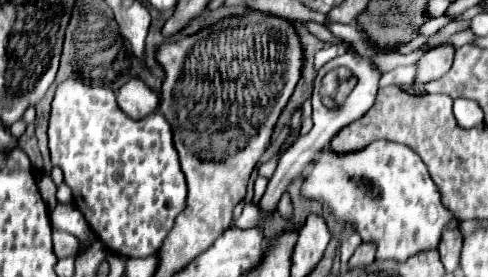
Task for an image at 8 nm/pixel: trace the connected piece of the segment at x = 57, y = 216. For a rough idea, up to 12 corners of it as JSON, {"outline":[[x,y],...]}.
{"outline":[[72,203],[56,205],[54,227],[90,245],[88,223]]}

